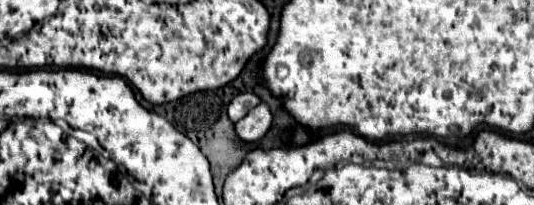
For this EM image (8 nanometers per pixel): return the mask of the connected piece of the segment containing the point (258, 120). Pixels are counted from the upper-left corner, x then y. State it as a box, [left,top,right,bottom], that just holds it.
[235,103,271,143]

